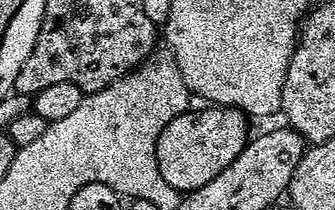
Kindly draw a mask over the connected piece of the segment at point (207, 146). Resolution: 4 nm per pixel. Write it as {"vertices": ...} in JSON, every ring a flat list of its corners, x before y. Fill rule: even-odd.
{"vertices":[[200,106,195,110,183,112,174,122,162,130,156,147,156,161,162,178,181,194,187,194,205,186,212,178,230,166,244,145,250,139,248,133,249,117,239,108,231,106]]}

